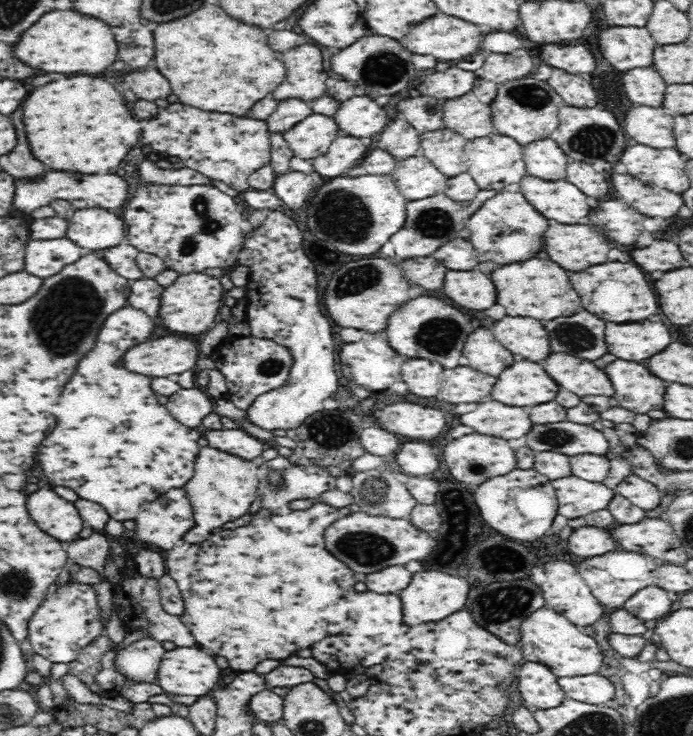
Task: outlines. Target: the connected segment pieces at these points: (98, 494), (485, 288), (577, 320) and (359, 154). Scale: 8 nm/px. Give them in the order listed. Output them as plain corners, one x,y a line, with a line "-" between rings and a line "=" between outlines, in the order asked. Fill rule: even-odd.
128,304
106,317
106,320
103,321
102,328
99,330
94,350
86,354
78,363
76,372
73,374
74,378
70,378
70,382
65,386
66,390
61,394
61,410
54,430
51,431
48,438
44,439
42,448
38,450
38,462
40,462
40,466
42,466
42,470
44,471
43,473
48,476
48,480
50,480
50,484
53,484
53,487
68,486
68,488
72,488
80,498
98,503
98,505
104,507
114,520
124,521
125,519
134,519
143,510
146,510
146,506
154,502
160,494
166,494
170,489
182,488
187,482
190,482
196,474
195,463
198,454
206,446
201,429
192,429
184,426
170,414
170,411
165,406
158,403
156,399
157,394
150,388
150,377
130,372
121,365
120,358
122,354
130,346
136,346
142,344
142,342
146,342
150,338
152,330
154,330
152,317
148,316
143,310
138,310
=
448,270
444,292
456,304
470,310
486,310
496,304
496,290
492,280
482,272
=
590,312
562,316
542,322
550,332
551,350
589,361
608,353
604,342
604,320
=
338,136
328,150
312,159
312,166
320,176
336,178
346,175
348,168
360,165
362,158
370,151
359,138

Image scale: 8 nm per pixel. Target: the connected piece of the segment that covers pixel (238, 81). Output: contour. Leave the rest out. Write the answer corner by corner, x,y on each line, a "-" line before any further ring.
204,4
194,14
188,14
184,18
156,26
154,62
156,62
156,69
170,80
172,90
182,100
182,104
190,104
190,106
196,106
196,108
208,112
244,117
254,102
262,100
266,94
275,90
286,76
284,63
281,59
276,58
276,52
270,50
266,38
268,36
258,26
250,26
250,24
230,18
216,4

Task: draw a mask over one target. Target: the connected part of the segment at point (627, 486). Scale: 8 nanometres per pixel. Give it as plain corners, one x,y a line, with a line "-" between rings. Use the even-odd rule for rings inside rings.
633,473
624,478
614,491
644,511
652,510
660,504
661,494
657,486

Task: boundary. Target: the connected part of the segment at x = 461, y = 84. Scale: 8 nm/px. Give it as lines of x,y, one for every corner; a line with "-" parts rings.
448,68
446,72
434,72
426,76
426,92
436,99
456,99
472,90
476,80
474,72
466,72
460,68

